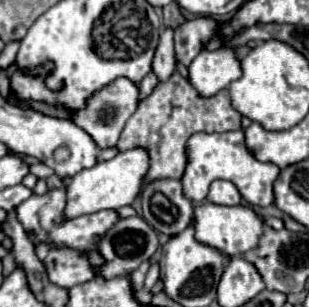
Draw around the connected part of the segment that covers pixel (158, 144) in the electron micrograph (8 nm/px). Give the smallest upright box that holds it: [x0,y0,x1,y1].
[117,73,241,183]

